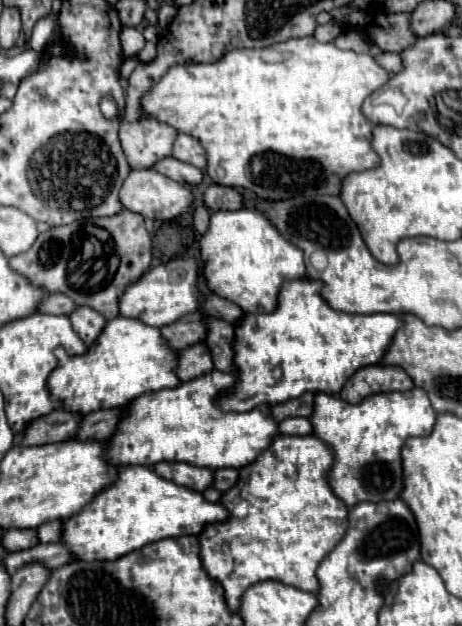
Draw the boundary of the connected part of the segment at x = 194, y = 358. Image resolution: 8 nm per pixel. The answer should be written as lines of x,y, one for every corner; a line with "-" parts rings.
203,343
191,345
189,349
177,351
177,377
181,381
191,381
195,377
201,377
213,369
213,361
209,355
209,349

